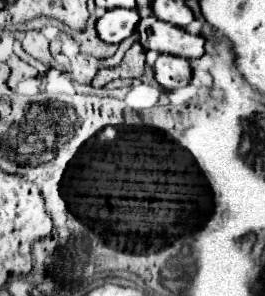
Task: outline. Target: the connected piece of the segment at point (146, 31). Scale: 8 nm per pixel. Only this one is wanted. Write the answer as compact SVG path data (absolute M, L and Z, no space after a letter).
M145 17L137 23L135 33L145 51L157 51L177 55L185 59L199 59L205 53L205 39L201 35L189 35L185 29L167 25L157 17Z

